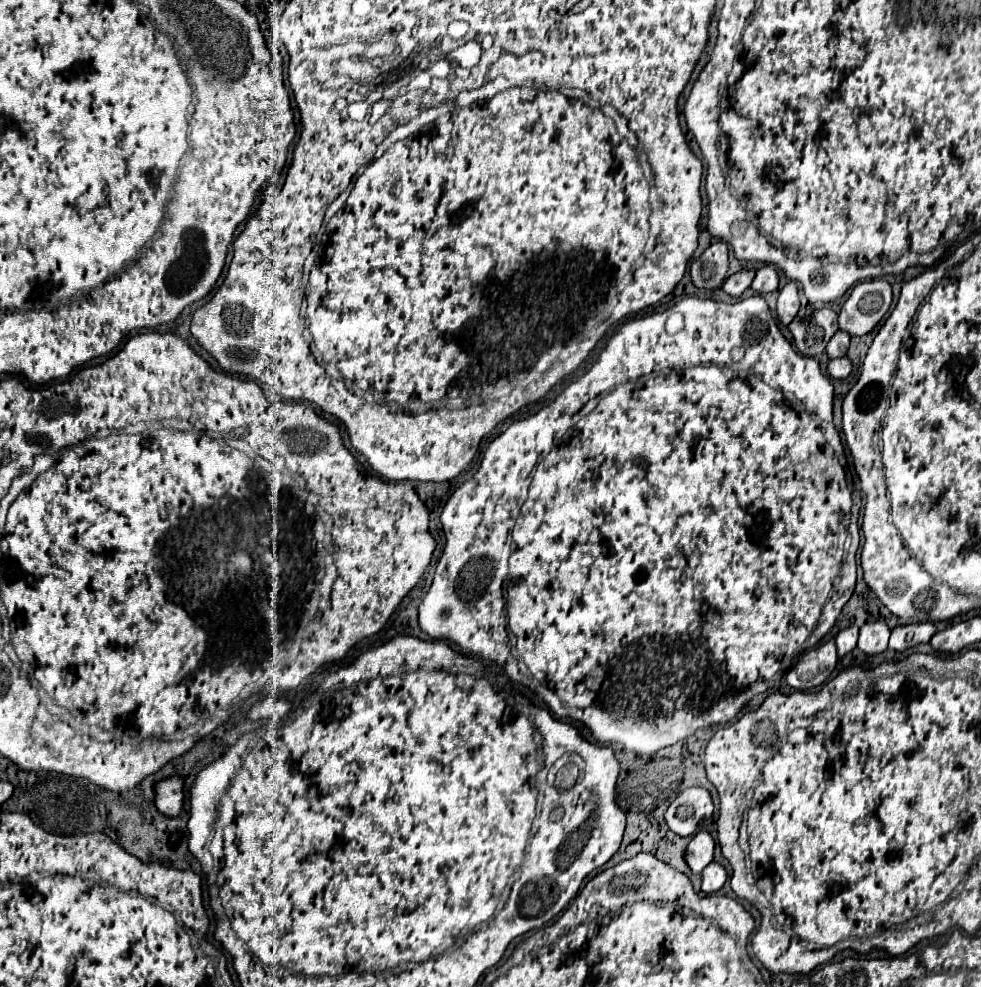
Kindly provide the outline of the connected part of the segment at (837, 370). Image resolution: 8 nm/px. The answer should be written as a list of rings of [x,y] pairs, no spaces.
[[[847,356],[843,358],[837,358],[837,360],[831,360],[827,364],[827,374],[831,378],[837,378],[837,380],[845,380],[849,374],[851,374],[851,362]]]

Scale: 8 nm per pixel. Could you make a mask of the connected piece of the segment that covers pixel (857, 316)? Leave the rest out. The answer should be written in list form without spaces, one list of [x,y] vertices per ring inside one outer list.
[[[883,277],[859,282],[839,312],[839,328],[851,336],[871,332],[891,306],[891,285]]]

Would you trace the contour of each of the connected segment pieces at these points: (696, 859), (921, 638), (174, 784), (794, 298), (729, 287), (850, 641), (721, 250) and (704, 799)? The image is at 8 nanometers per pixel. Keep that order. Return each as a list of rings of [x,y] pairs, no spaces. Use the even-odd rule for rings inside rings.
[[[699,830],[691,838],[691,842],[685,848],[685,862],[693,874],[701,874],[703,868],[713,862],[713,850],[715,850],[715,842],[709,832]]]
[[[931,622],[897,626],[897,628],[891,630],[889,648],[891,650],[905,650],[909,646],[915,646],[915,644],[921,644],[921,642],[929,642],[935,632],[937,632],[937,628]]]
[[[169,776],[155,784],[155,806],[165,816],[179,816],[183,808],[183,780]]]
[[[789,282],[777,298],[777,318],[783,324],[789,324],[795,318],[797,310],[799,310],[799,290],[795,282]]]
[[[741,270],[741,272],[735,272],[735,274],[731,274],[731,276],[725,280],[723,290],[725,290],[725,294],[739,298],[739,296],[751,286],[753,278],[755,278],[755,270]]]
[[[847,626],[847,628],[843,628],[843,630],[835,636],[835,644],[837,644],[839,656],[849,654],[849,652],[857,646],[857,634],[859,634],[859,628],[857,628],[857,626]]]
[[[715,242],[711,244],[699,258],[691,260],[689,276],[697,288],[719,288],[727,276],[729,260],[727,260],[727,244]]]
[[[687,788],[669,804],[665,822],[677,836],[693,836],[701,824],[707,824],[713,814],[711,794],[703,788]]]

